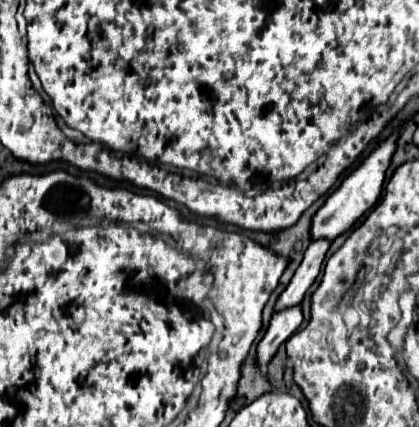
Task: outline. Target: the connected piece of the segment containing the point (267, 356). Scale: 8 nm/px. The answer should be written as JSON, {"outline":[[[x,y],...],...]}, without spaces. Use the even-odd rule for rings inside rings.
{"outline":[[[296,305],[296,307],[286,307],[282,311],[276,311],[272,315],[272,321],[270,321],[270,327],[264,335],[264,339],[258,343],[258,363],[260,367],[268,365],[270,359],[276,355],[278,347],[292,335],[296,333],[296,329],[300,327],[302,323],[302,307]]]}

